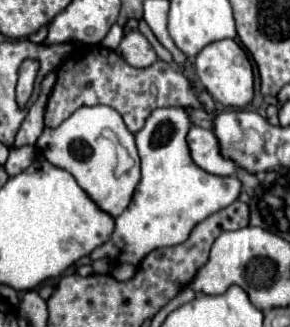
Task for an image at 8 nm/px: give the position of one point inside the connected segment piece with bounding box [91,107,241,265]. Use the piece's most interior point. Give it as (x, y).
(173, 195)

